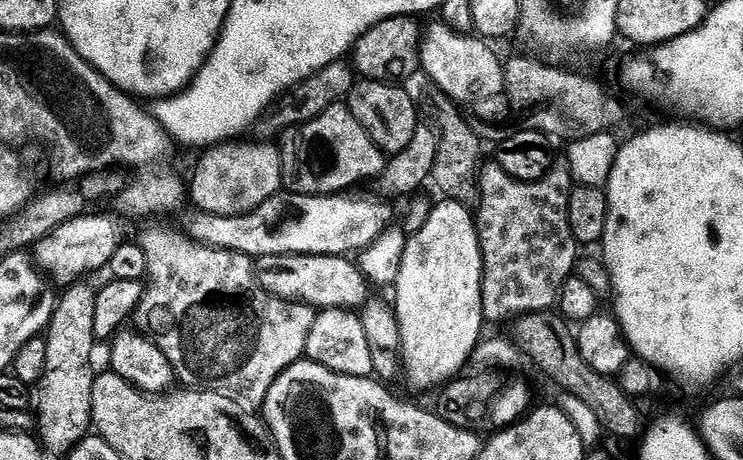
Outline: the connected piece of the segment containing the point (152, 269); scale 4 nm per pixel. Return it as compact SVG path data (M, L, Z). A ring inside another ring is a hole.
M149 230L144 234L148 237L148 240L144 240L144 244L148 244L145 254L148 259L146 280L149 284L144 292L142 318L149 333L168 332L172 326L172 322L156 322L154 314L182 314L192 302L202 300L208 294L240 292L240 296L246 298L246 310L260 312L260 316L264 316L260 354L254 356L254 362L248 366L243 379L255 384L260 394L267 393L281 372L304 356L304 347L308 344L308 335L314 326L317 313L311 304L303 302L297 302L295 306L283 306L282 302L285 299L283 295L275 296L260 285L260 280L256 277L258 268L248 266L251 256L229 252L222 248L212 248L191 239L176 240L176 236L154 236ZM266 318L272 318L272 324L266 324Z

